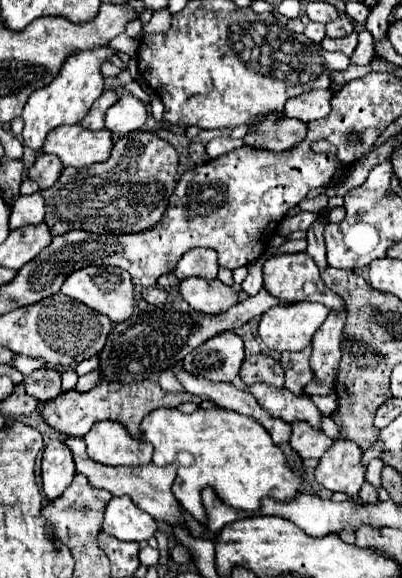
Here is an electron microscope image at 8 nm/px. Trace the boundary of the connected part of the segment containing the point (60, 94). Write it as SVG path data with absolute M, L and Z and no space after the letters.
M109 46L75 52L73 56L69 56L63 62L59 74L45 88L35 90L29 96L29 100L23 108L23 122L25 122L23 142L25 142L25 146L29 146L33 150L41 150L49 130L63 126L63 124L79 124L81 122L81 118L89 112L91 104L105 90L105 78L101 74L101 64L114 54L116 51Z

